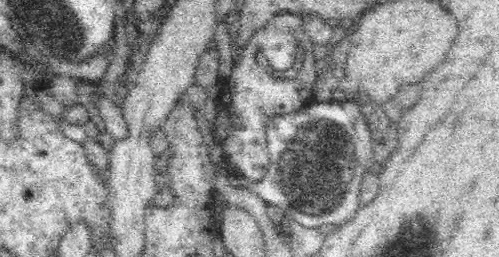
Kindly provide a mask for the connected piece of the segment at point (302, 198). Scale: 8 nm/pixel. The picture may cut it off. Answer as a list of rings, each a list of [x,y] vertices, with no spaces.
[[[346,101],[317,102],[303,109],[288,112],[265,112],[259,109],[259,118],[263,122],[263,137],[268,149],[268,170],[259,181],[249,181],[235,171],[230,172],[228,180],[233,187],[249,187],[268,202],[281,207],[301,225],[307,228],[318,227],[323,223],[341,224],[349,220],[360,207],[362,173],[371,165],[374,153],[367,124],[357,109],[358,103]]]

